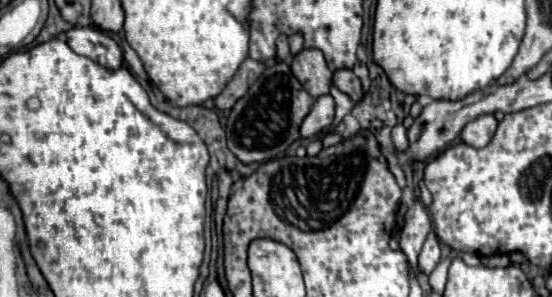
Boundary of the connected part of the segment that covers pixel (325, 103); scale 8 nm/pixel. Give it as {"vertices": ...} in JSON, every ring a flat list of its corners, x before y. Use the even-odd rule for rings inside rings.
{"vertices":[[320,96,316,98,312,110,308,112,308,116,304,118,302,126,300,126,300,136,302,138,312,138,314,134,318,134,322,128,330,126,334,120,334,100,332,96]]}

